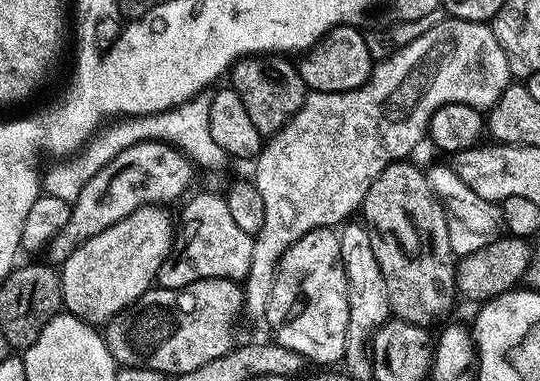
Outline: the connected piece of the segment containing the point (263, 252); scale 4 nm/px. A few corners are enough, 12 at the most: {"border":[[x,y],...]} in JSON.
{"border":[[442,18],[356,90],[310,92],[262,145],[244,281],[359,211],[440,106],[512,83],[486,22]]}

